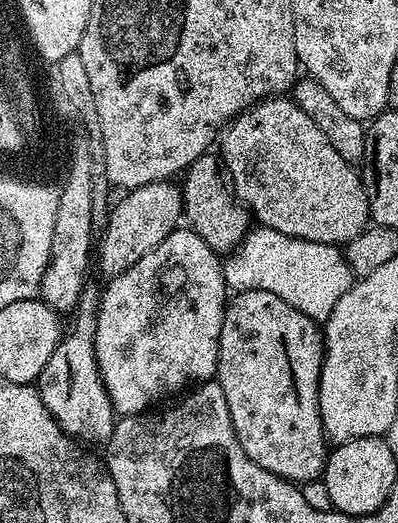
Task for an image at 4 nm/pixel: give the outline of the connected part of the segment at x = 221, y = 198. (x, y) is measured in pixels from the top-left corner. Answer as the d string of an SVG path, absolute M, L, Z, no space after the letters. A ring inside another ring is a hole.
M209 151L199 156L184 172L184 181L181 181L184 218L188 226L209 243L212 250L227 255L244 242L242 240L249 229L249 223L251 224L251 215L230 191L220 167L220 158L213 154Z

